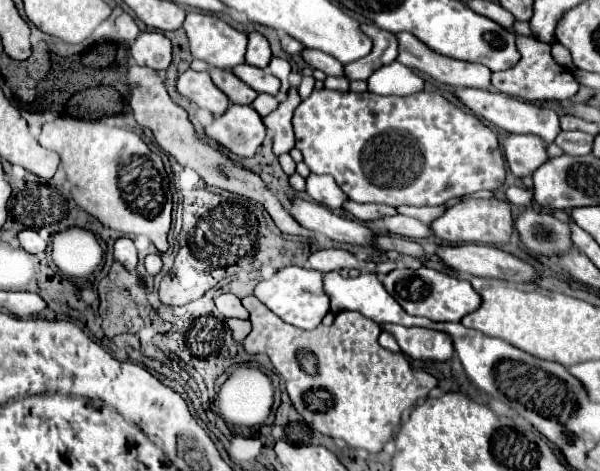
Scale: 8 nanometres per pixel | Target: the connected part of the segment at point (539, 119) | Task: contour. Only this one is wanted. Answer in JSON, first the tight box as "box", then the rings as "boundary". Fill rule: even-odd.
{"box":[455,89,559,143],"boundary":[[[459,89],[455,93],[475,115],[481,119],[487,119],[493,127],[499,127],[509,133],[529,133],[541,137],[545,143],[553,143],[555,137],[559,135],[559,115],[551,107],[543,107],[537,103],[527,103],[519,101],[509,95],[501,95],[499,91],[485,91],[485,89]]]}

